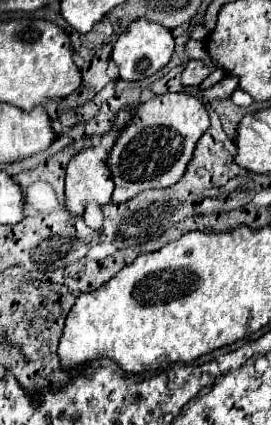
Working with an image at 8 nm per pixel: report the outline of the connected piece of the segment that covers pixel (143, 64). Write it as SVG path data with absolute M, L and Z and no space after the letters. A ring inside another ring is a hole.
M137 19L127 27L127 31L113 45L111 59L119 67L119 75L123 81L139 81L163 69L173 55L173 47L175 43L173 43L173 35L169 29L161 27L159 23L151 23L147 19Z

